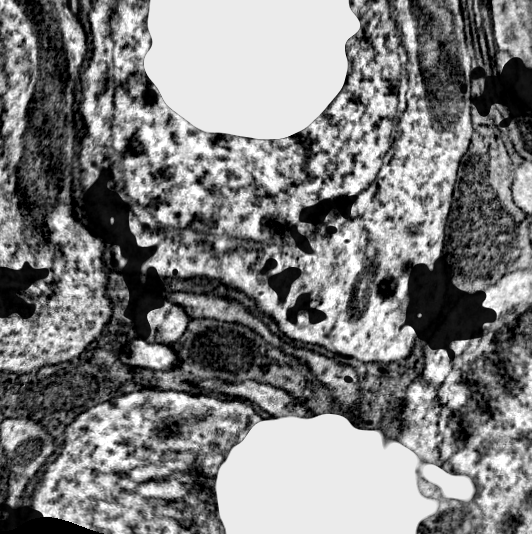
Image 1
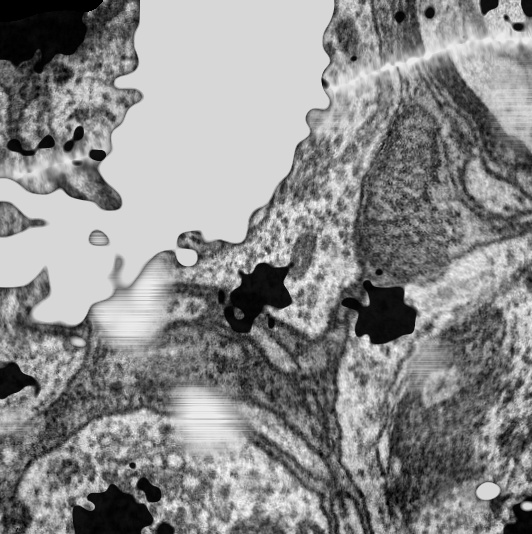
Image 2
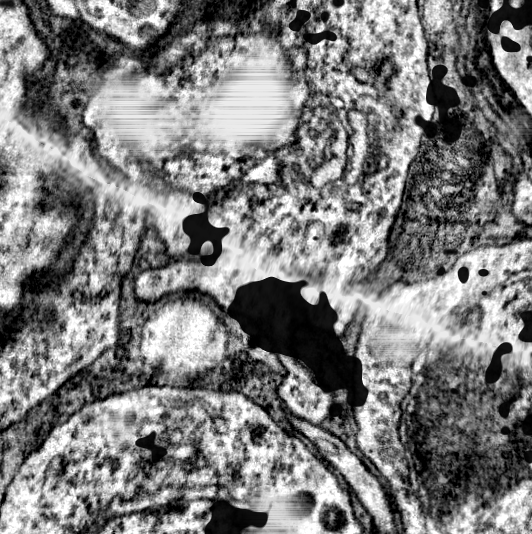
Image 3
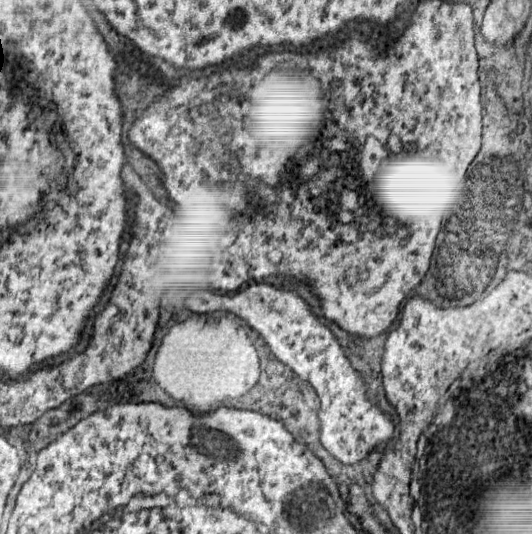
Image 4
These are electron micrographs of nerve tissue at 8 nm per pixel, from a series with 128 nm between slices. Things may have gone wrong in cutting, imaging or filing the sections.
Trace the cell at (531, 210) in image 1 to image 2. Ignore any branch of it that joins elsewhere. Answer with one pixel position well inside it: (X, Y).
(501, 198)

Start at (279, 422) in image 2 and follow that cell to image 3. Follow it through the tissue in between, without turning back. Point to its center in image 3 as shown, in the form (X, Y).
(365, 485)

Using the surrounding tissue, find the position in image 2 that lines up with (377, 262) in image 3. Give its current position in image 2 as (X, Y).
(351, 258)

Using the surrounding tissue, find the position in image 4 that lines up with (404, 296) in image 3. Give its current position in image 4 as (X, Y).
(447, 329)

